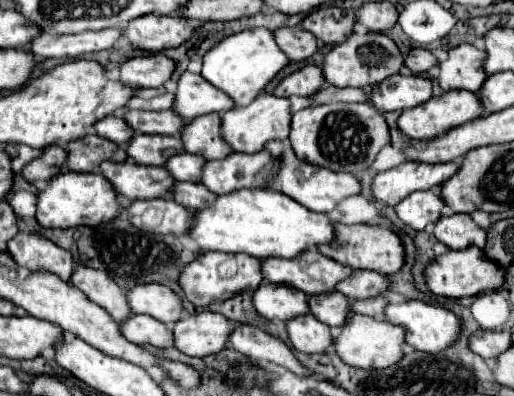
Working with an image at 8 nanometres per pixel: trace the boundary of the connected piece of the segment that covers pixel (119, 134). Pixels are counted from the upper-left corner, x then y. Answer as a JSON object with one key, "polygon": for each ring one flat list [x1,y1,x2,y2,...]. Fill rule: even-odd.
{"polygon":[[108,115,98,123,94,123,94,129,96,129,96,135,110,139,118,145,126,145,134,137,132,127,122,117,114,117,114,115]]}

